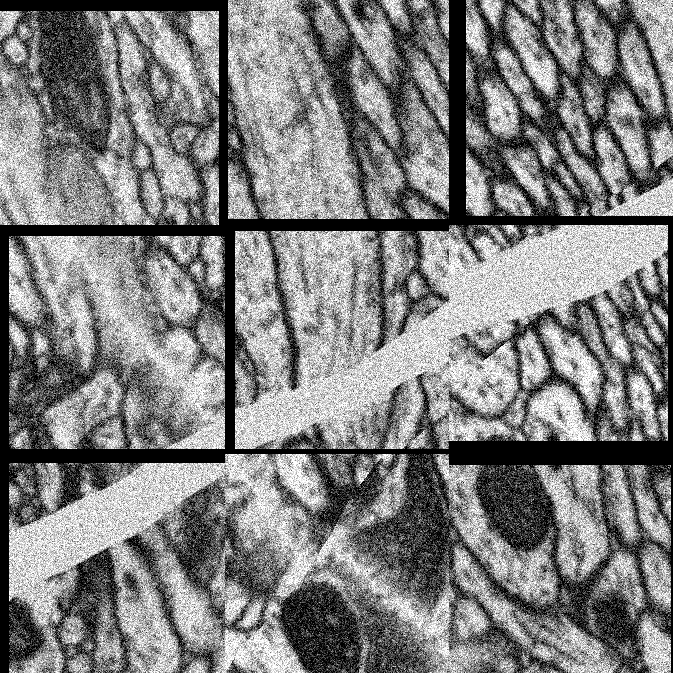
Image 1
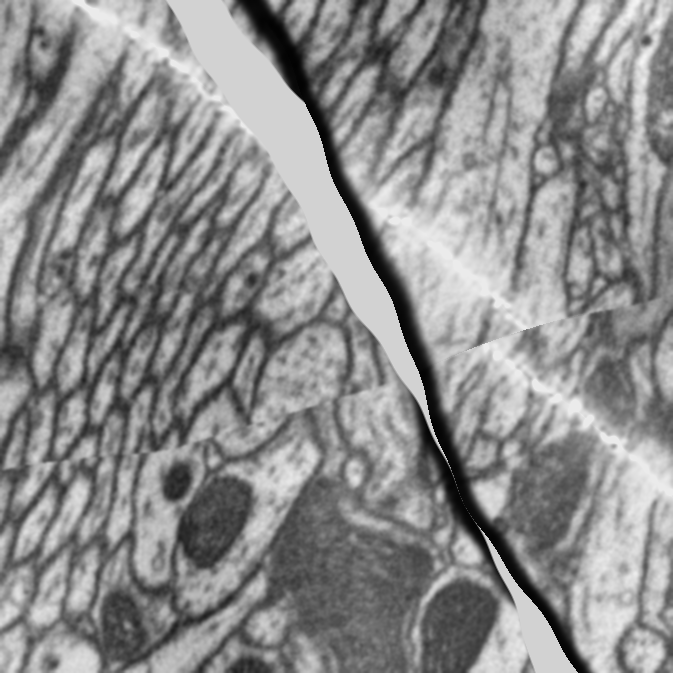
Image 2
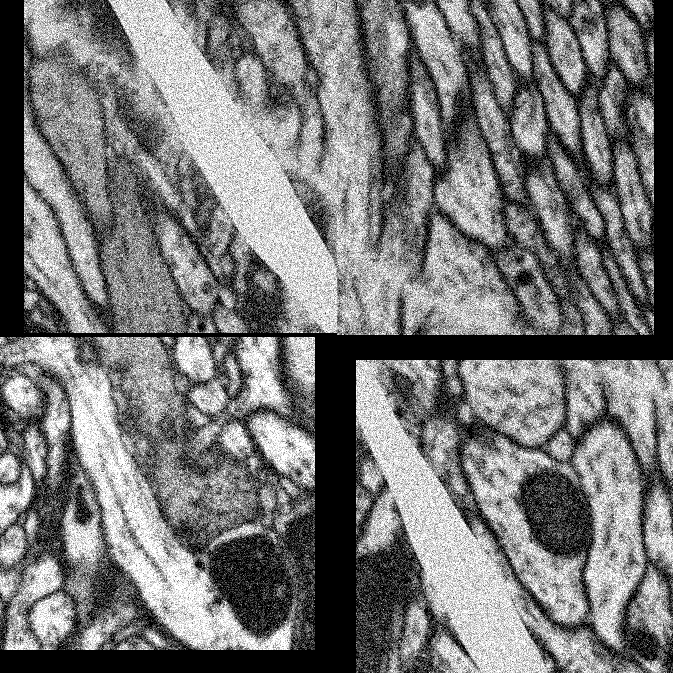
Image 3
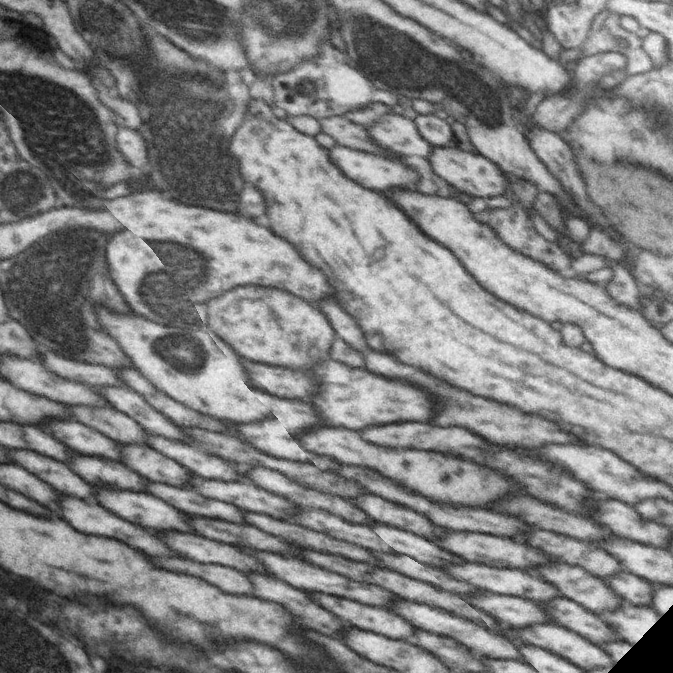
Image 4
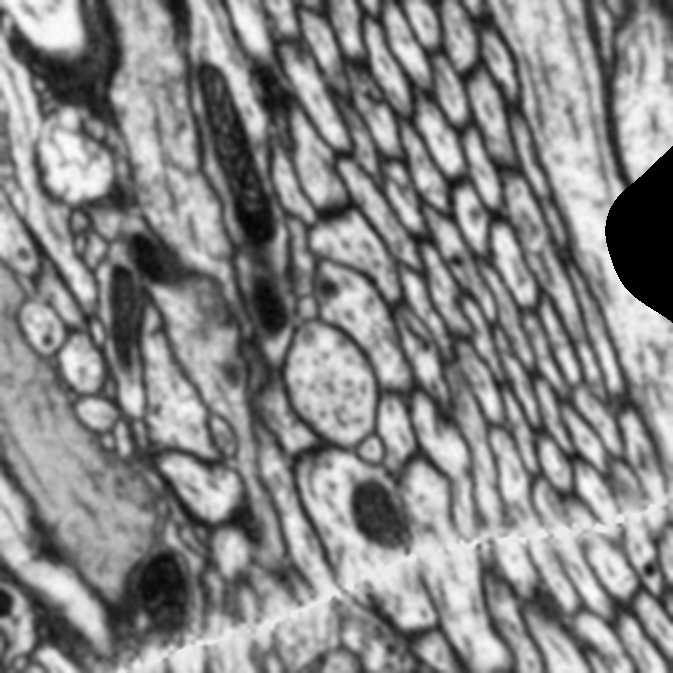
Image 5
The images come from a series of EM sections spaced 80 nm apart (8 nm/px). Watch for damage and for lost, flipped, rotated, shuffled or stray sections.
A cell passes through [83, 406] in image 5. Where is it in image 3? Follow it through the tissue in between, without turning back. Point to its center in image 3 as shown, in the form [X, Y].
[211, 399]

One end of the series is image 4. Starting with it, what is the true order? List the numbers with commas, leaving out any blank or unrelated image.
4, 2, 1, 3, 5

